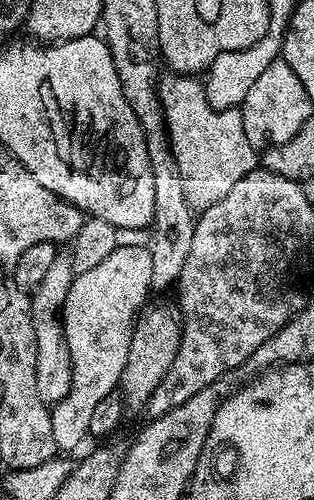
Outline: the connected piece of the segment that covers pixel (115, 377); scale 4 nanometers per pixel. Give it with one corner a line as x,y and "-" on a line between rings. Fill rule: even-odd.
149,246
118,247
108,253
100,265
88,269
88,273
75,274
62,310
68,353
72,357
72,385
68,397
53,404
50,413
52,437
56,437
59,452
66,453
88,439
92,408
103,397
115,394
121,384
134,321
147,306
146,294
151,291
152,253

